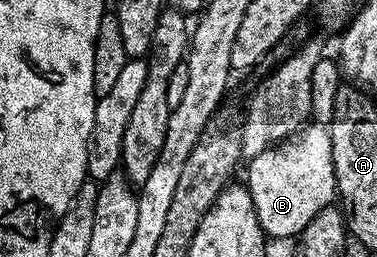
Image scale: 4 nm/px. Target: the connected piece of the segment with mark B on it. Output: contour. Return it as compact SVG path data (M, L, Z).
M309 124L276 146L248 159L249 179L257 219L269 238L296 239L326 206L334 205L337 181L331 156L331 136L321 124Z

